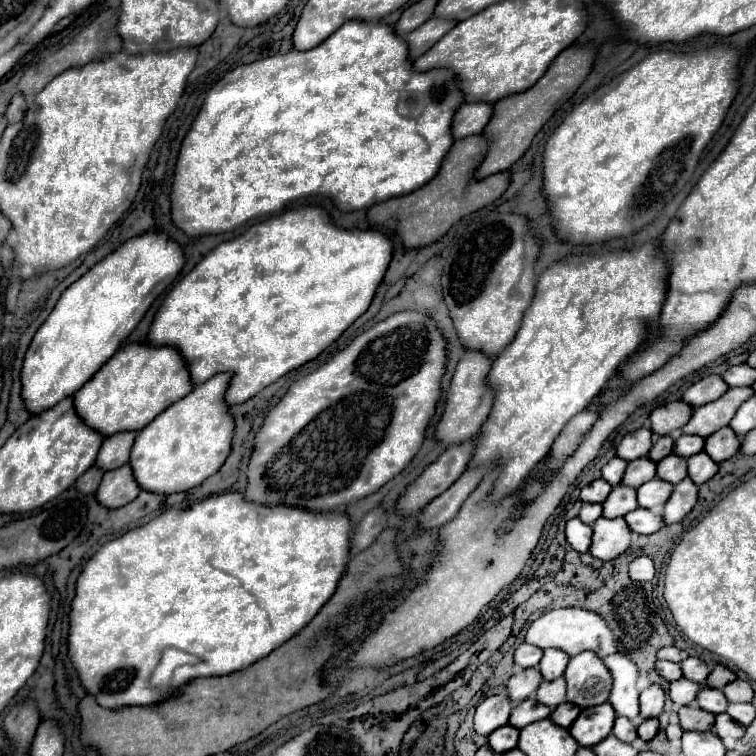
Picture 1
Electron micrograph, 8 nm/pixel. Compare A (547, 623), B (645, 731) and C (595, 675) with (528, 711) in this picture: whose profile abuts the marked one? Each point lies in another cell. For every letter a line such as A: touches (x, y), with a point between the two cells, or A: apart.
A: apart
B: apart
C: apart

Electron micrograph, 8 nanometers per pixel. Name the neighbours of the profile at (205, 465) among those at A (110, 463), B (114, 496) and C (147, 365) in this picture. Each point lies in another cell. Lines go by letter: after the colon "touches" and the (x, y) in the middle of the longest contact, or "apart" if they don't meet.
A: touches (131, 448)
B: touches (133, 476)
C: touches (165, 409)

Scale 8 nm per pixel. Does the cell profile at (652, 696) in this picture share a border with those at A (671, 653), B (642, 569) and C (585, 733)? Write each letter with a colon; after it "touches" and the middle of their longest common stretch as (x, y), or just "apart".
A: apart
B: apart
C: apart

